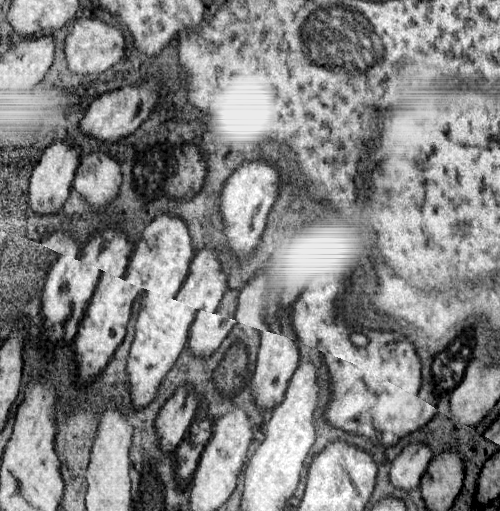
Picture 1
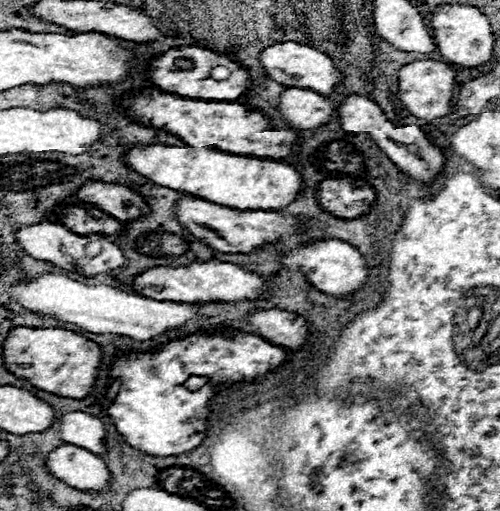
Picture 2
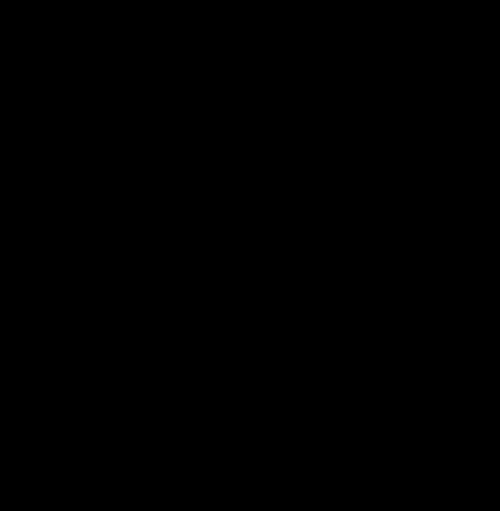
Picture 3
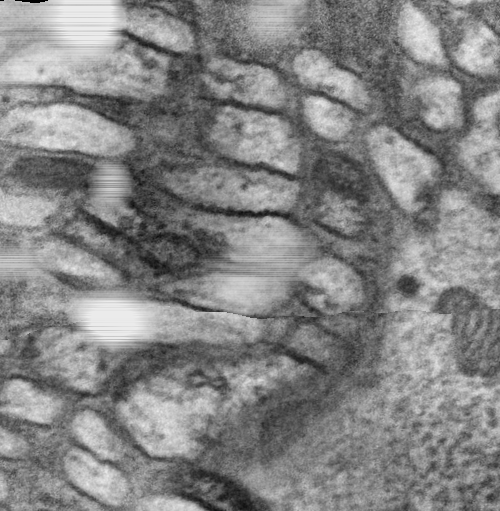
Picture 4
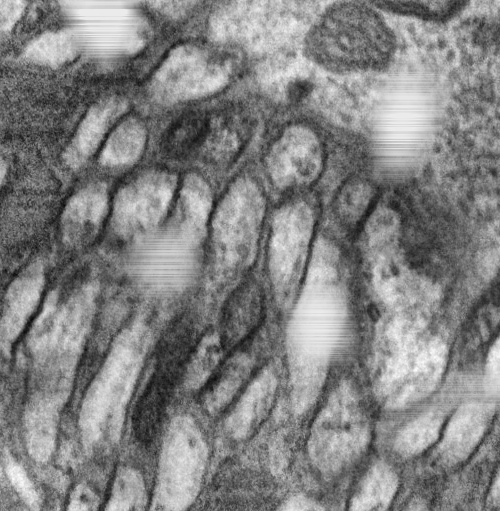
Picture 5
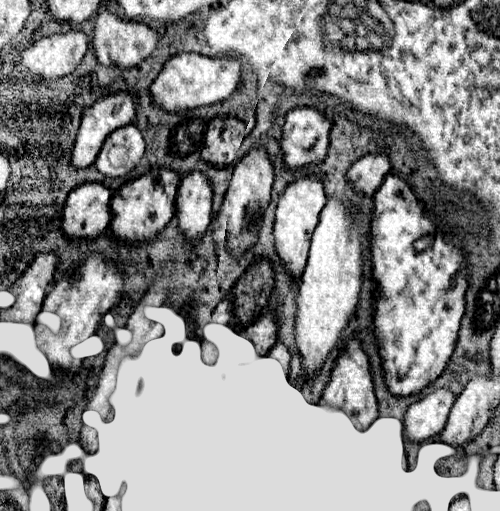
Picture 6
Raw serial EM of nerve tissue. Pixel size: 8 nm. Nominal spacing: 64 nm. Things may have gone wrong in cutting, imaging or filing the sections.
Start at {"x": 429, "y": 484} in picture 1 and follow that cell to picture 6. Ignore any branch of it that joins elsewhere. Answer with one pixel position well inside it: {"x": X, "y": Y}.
{"x": 477, "y": 403}

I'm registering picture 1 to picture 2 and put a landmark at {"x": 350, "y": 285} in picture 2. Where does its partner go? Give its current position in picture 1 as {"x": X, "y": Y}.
{"x": 280, "y": 167}

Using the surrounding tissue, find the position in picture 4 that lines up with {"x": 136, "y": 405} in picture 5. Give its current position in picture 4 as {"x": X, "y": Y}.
{"x": 78, "y": 160}

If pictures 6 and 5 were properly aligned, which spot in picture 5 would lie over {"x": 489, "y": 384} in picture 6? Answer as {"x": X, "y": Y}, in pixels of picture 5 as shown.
{"x": 485, "y": 396}

